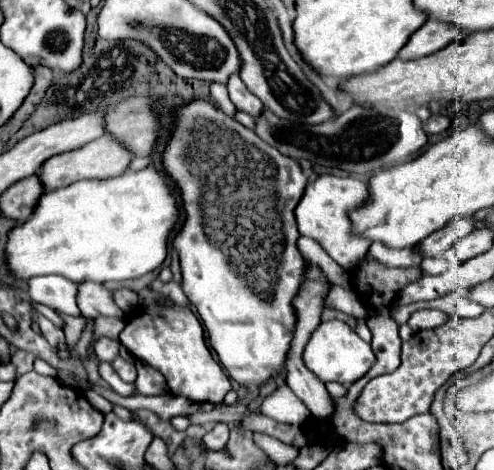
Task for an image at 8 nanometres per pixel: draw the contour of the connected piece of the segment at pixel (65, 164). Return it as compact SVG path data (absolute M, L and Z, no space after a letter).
M104 133L102 137L86 143L80 149L74 149L74 151L68 151L68 153L60 153L60 155L50 157L42 165L38 177L44 183L44 187L48 191L52 191L52 189L68 187L68 185L72 185L72 183L76 183L80 179L106 179L106 177L122 175L128 169L130 161L132 161L132 153L128 151L128 147L124 143L120 143L114 135Z

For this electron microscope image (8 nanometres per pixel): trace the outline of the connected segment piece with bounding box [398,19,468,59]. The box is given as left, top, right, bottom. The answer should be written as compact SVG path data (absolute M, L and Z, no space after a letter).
M430 19L408 39L408 43L400 49L398 57L402 59L426 57L426 55L432 55L434 51L444 49L452 41L462 41L466 35L468 35L466 31L462 31L452 23Z

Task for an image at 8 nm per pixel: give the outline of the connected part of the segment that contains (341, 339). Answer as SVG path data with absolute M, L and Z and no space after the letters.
M326 321L326 323L320 323L316 327L316 331L312 333L308 345L304 347L302 361L322 383L336 381L336 383L348 385L348 383L358 381L372 367L376 357L374 357L370 345L366 341L362 341L346 323Z

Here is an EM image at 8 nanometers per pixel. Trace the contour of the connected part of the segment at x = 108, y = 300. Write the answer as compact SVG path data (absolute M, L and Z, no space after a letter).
M82 283L80 285L80 293L78 293L78 305L82 315L86 317L100 317L100 315L108 315L108 317L122 317L122 309L114 303L112 297L112 289L108 289L102 283Z

